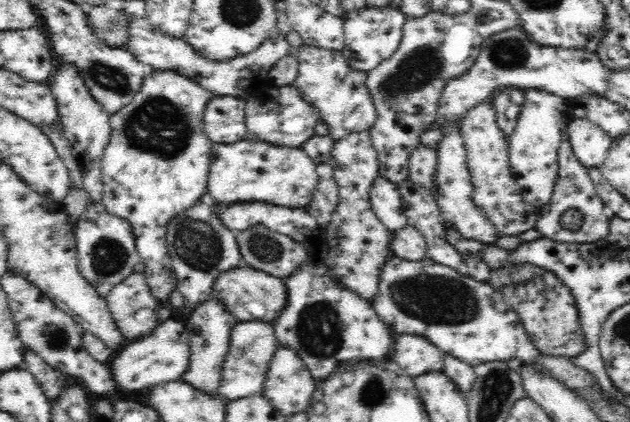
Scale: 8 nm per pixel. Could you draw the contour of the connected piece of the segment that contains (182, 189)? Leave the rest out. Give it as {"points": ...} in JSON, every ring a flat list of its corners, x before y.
{"points":[[149,69,134,99,120,111,109,114,111,138,101,157,104,188,101,203,106,206,108,213,130,222,138,255,146,264,143,276,154,297,158,298,159,316,162,320,168,320,172,315,168,295,177,284,176,275,170,267,166,227,174,215,192,207,206,192,214,143,205,133,203,117,209,101,216,97,191,77,171,69]]}

